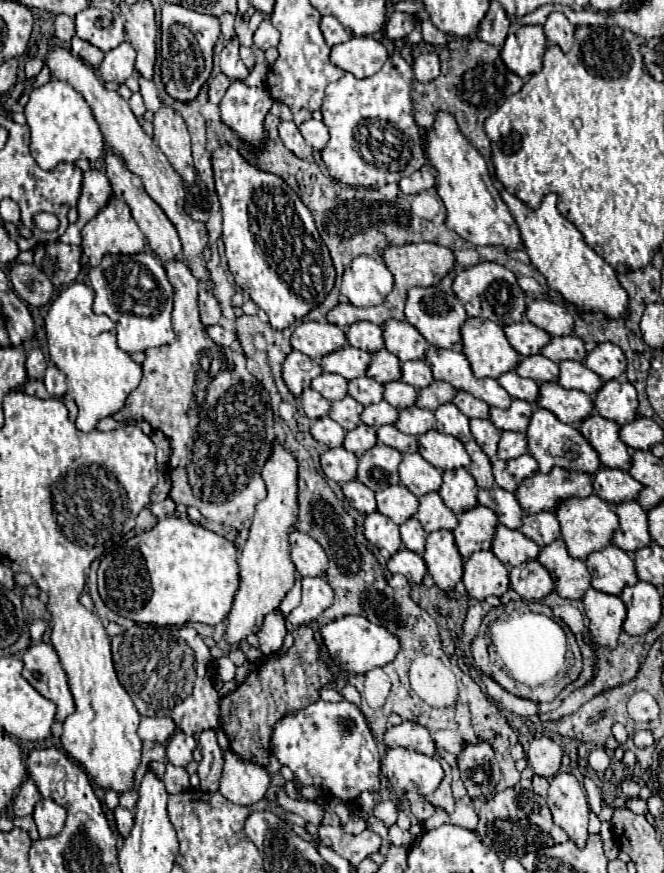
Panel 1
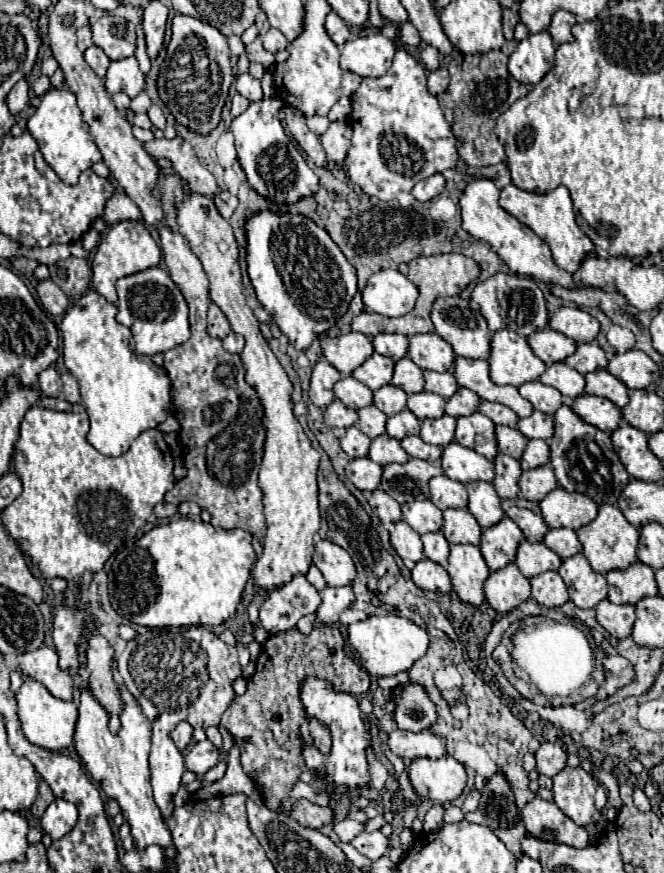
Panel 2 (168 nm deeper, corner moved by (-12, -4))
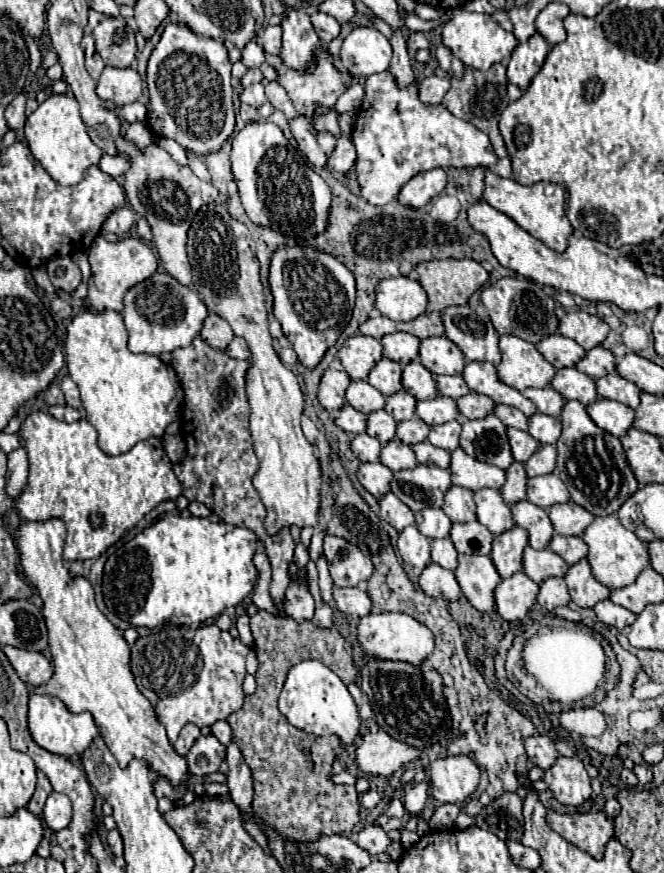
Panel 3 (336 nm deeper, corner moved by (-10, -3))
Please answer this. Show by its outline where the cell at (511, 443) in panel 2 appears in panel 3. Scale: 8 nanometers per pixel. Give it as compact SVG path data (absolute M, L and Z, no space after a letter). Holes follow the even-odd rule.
M509 427L507 429L507 437L509 437L509 445L511 445L511 453L513 453L513 459L515 461L525 463L537 451L537 445L539 443L527 431Z

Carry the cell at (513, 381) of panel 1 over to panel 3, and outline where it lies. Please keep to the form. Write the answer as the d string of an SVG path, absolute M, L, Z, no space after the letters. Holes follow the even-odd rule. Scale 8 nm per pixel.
M531 387L531 389L525 389L523 395L537 405L539 413L545 413L545 415L551 415L551 417L557 417L561 413L563 403L565 403L565 399L551 387L543 387L543 389Z

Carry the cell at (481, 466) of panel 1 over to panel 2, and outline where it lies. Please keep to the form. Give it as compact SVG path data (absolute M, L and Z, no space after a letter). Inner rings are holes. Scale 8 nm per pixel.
M499 454L495 458L495 480L493 486L497 490L497 494L505 500L505 498L517 498L519 496L519 474L521 474L521 466L515 458Z

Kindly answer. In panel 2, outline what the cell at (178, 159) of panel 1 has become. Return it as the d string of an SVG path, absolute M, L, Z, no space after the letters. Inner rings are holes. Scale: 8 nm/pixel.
M161 138L143 144L145 152L157 162L159 158L171 162L171 174L159 172L159 182L155 186L155 196L161 198L163 222L159 224L159 238L163 260L173 282L179 286L181 294L189 304L191 338L181 346L167 350L163 354L165 370L173 386L175 416L181 422L181 444L183 460L187 466L187 476L181 478L173 492L167 494L169 502L175 504L175 494L179 500L197 502L211 514L211 522L221 528L241 528L257 538L265 536L263 518L263 492L257 484L259 462L263 456L265 428L263 428L263 406L255 390L245 382L245 368L239 354L229 354L223 350L221 340L207 334L207 306L209 306L209 280L201 268L199 258L191 252L187 238L179 232L175 206L183 202L185 184L193 194L215 196L219 192L215 176L203 168L191 148L183 138Z

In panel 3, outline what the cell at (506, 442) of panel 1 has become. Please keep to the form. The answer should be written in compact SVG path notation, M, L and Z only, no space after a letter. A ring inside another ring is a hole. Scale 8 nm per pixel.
M539 445L539 449L525 463L527 475L535 477L535 475L551 473L555 469L555 457L557 457L557 451L553 445Z

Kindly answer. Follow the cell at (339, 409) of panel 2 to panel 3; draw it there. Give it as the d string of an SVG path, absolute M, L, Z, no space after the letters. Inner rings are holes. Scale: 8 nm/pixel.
M343 405L335 417L335 425L343 431L349 431L349 433L363 433L365 431L365 421L367 417L359 411L355 411L351 405Z

